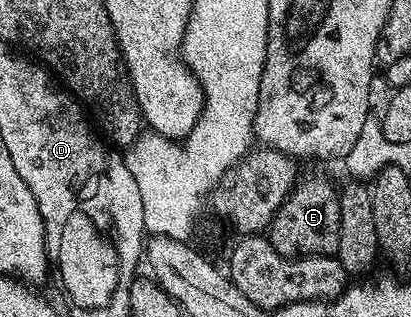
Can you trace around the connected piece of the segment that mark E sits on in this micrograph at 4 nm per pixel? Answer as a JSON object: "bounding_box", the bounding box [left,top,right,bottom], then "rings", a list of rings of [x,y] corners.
{"bounding_box":[267,178,340,258],"rings":[[[325,178],[298,181],[277,210],[267,230],[269,242],[285,258],[306,258],[316,254],[336,255],[340,242],[340,204],[338,191]]]}

